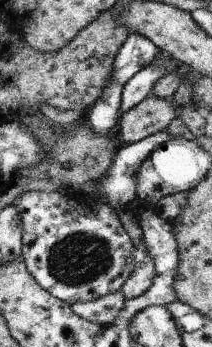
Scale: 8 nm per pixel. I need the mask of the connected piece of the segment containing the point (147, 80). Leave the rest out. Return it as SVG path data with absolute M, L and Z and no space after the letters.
M163 62L160 64L152 63L138 71L132 79L129 79L121 93L119 117L152 95L153 83L156 83L156 80L166 73L170 72L167 71L167 66Z

